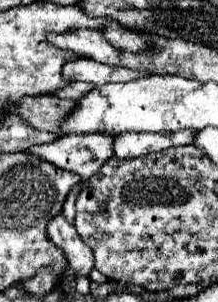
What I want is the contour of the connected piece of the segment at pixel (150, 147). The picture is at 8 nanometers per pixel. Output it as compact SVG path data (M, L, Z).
M176 130L176 134L118 134L114 138L114 156L120 160L144 156L170 146L192 144L192 138L196 138L196 130Z

